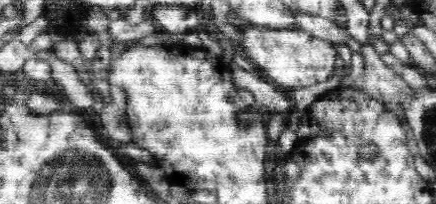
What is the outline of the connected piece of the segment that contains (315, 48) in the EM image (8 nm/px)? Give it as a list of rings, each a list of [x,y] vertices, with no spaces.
[[[236,19],[230,23],[236,24],[236,28],[241,30],[239,45],[242,46],[246,59],[262,72],[263,77],[270,76],[272,82],[295,90],[301,86],[314,86],[332,77],[336,64],[333,43],[316,38],[300,29],[261,28],[254,23]]]

